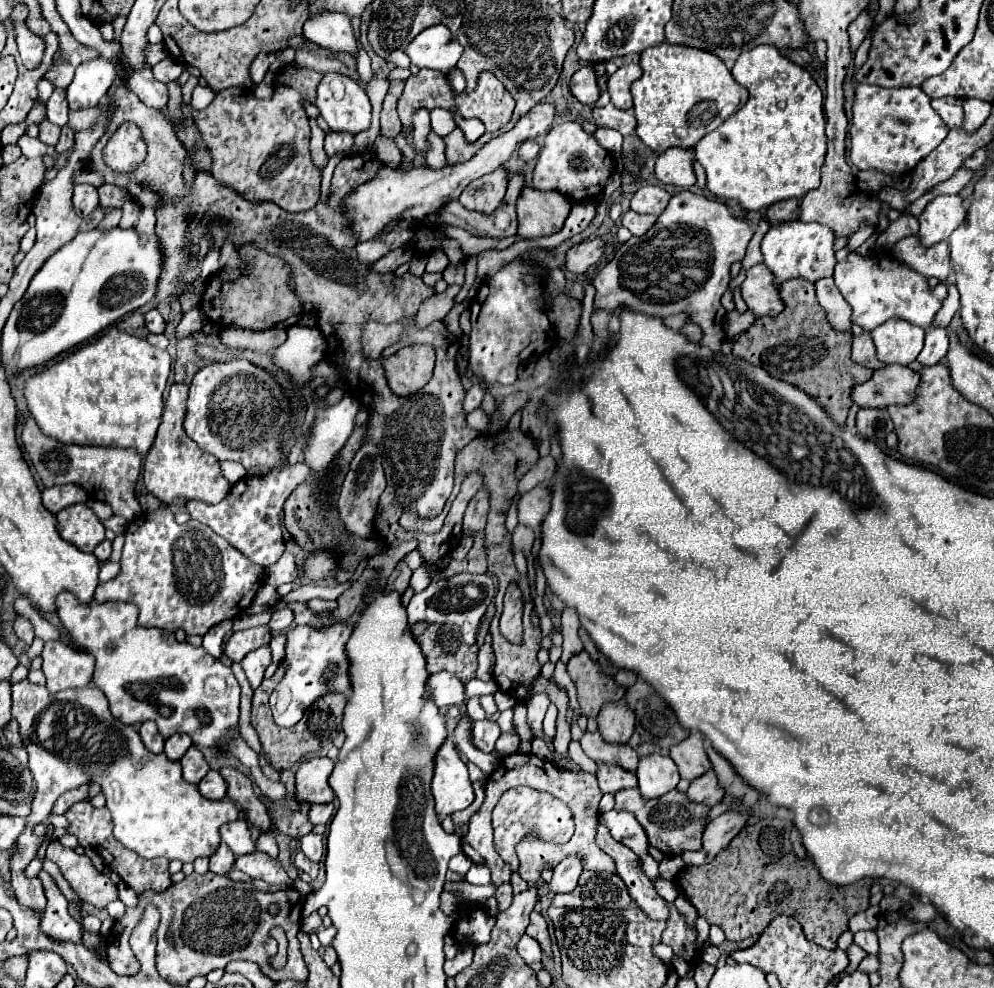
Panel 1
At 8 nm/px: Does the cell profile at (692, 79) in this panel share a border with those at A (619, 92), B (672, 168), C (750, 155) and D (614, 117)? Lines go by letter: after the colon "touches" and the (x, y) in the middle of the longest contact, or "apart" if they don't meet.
A: touches (633, 82)
B: touches (674, 146)
C: touches (733, 113)
D: touches (636, 123)

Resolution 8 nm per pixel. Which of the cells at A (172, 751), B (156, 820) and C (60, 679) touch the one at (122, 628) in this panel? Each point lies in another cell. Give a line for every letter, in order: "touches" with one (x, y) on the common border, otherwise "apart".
A: touches (181, 733)
B: touches (108, 706)
C: touches (94, 665)

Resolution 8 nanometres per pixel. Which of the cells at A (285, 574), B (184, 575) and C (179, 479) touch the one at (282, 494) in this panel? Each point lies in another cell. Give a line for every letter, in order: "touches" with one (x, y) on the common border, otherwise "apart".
A: touches (275, 561)
B: touches (228, 542)
C: touches (206, 502)

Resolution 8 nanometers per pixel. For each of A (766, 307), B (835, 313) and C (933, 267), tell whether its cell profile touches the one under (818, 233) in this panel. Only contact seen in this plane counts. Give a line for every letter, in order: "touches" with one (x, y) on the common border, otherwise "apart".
A: touches (772, 273)
B: touches (823, 277)
C: apart

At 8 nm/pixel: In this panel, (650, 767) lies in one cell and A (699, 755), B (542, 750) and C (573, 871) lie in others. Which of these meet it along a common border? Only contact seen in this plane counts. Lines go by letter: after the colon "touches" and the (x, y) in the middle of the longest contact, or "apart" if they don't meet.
A: touches (675, 764)
B: apart
C: apart

